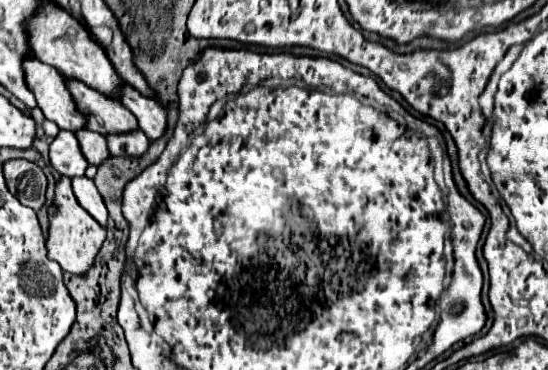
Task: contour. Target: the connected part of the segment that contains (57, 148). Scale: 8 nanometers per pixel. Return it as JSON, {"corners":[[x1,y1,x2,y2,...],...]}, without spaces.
{"corners":[[60,130,54,142,50,144,50,164,64,176,82,176,86,170,86,158,82,156,80,144,74,132]]}

